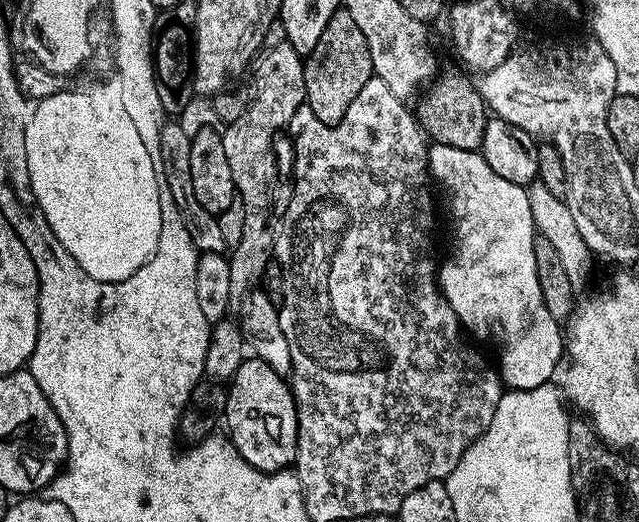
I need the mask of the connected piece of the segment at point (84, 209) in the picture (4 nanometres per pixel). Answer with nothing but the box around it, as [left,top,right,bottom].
[25,76,161,282]

